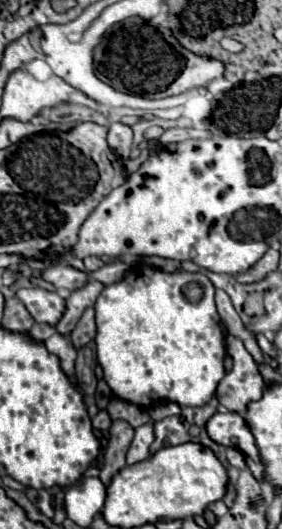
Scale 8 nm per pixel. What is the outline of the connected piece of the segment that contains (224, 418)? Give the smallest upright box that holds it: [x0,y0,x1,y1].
[207,413,263,471]

